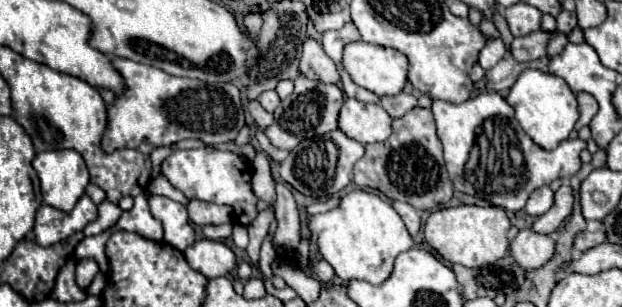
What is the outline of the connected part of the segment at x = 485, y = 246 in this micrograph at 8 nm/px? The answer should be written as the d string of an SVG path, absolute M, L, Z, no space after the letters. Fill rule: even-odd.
M460 205L448 207L430 213L424 225L424 235L428 245L438 251L448 263L460 263L464 267L482 267L494 263L508 255L510 241L506 237L510 229L510 221L506 211L500 207L476 207L476 205Z

